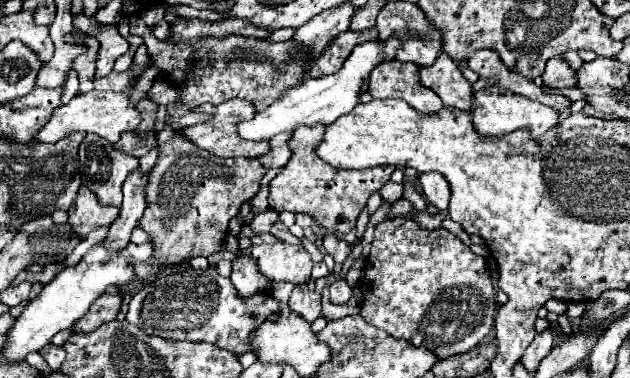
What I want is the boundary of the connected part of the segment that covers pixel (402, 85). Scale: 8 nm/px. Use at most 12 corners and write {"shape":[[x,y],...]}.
{"shape":[[380,62],[370,74],[372,98],[402,98],[422,114],[442,108],[420,84],[418,66]]}

